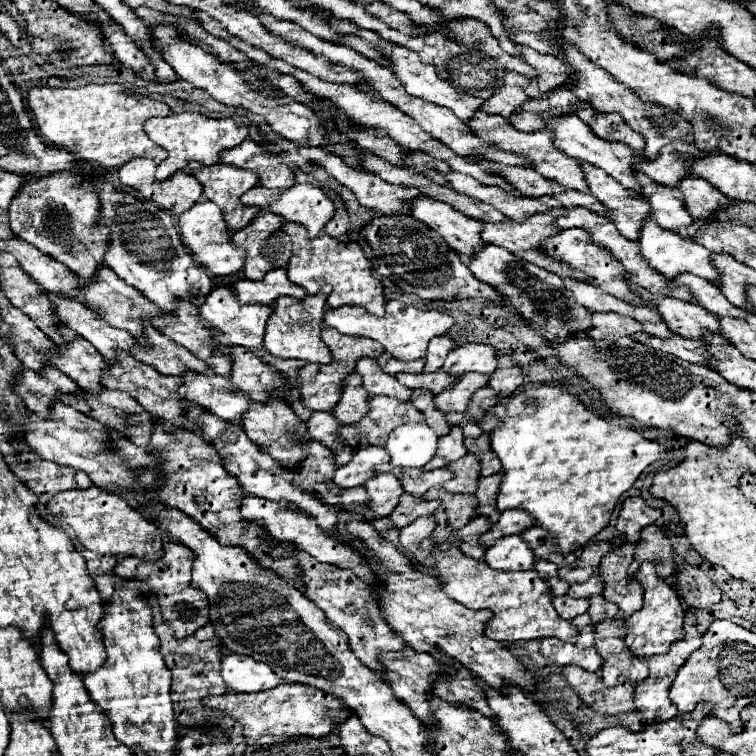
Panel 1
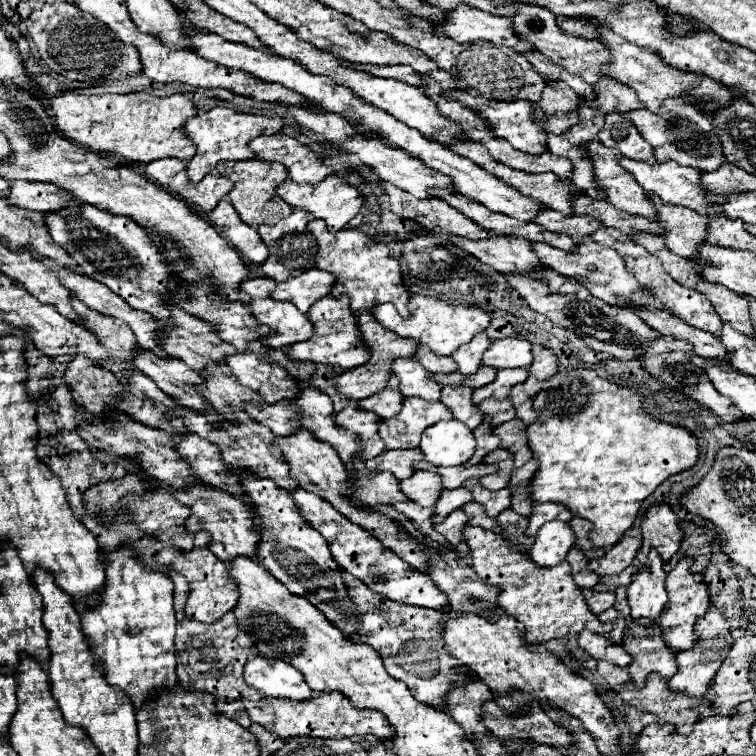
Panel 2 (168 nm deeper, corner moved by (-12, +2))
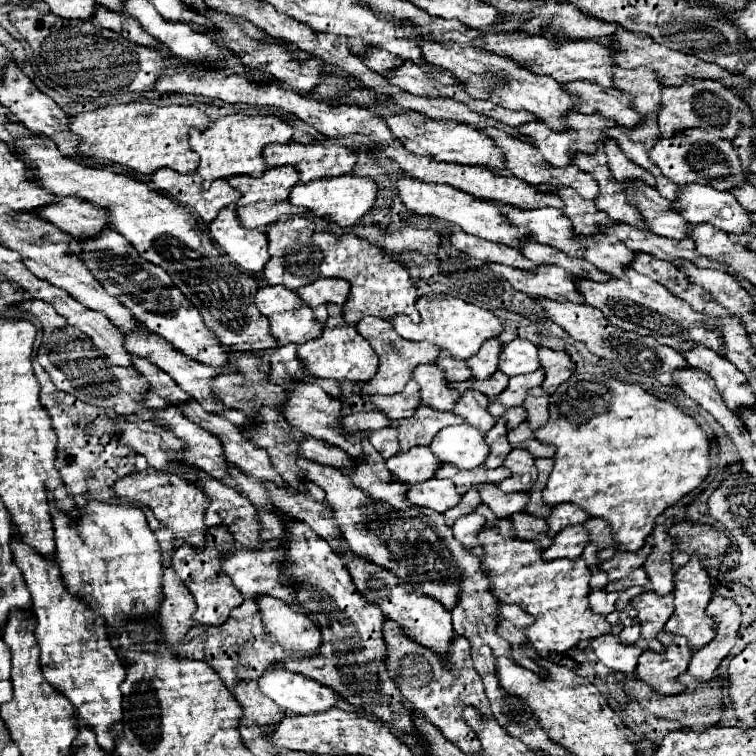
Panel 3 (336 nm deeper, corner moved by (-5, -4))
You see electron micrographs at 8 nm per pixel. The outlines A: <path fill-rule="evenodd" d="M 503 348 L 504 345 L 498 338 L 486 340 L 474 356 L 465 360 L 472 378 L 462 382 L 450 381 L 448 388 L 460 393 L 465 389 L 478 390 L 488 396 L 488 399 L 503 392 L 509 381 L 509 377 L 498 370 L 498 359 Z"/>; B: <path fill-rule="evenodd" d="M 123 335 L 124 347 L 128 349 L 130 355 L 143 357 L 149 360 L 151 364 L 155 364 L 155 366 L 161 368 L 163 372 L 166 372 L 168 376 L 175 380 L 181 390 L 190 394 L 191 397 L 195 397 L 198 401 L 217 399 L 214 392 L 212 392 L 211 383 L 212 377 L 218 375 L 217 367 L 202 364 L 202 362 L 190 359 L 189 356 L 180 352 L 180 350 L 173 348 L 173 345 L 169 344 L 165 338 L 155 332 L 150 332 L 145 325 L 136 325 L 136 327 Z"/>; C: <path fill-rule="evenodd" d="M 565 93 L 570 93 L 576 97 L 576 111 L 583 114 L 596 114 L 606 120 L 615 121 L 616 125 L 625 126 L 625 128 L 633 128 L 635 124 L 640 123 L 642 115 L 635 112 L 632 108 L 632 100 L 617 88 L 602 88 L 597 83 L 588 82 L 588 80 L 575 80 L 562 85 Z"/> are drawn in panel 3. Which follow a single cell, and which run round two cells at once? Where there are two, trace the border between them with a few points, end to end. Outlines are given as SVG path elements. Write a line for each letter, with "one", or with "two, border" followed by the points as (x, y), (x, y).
A: two, border (497, 370), (487, 378), (472, 378)
B: one
C: one

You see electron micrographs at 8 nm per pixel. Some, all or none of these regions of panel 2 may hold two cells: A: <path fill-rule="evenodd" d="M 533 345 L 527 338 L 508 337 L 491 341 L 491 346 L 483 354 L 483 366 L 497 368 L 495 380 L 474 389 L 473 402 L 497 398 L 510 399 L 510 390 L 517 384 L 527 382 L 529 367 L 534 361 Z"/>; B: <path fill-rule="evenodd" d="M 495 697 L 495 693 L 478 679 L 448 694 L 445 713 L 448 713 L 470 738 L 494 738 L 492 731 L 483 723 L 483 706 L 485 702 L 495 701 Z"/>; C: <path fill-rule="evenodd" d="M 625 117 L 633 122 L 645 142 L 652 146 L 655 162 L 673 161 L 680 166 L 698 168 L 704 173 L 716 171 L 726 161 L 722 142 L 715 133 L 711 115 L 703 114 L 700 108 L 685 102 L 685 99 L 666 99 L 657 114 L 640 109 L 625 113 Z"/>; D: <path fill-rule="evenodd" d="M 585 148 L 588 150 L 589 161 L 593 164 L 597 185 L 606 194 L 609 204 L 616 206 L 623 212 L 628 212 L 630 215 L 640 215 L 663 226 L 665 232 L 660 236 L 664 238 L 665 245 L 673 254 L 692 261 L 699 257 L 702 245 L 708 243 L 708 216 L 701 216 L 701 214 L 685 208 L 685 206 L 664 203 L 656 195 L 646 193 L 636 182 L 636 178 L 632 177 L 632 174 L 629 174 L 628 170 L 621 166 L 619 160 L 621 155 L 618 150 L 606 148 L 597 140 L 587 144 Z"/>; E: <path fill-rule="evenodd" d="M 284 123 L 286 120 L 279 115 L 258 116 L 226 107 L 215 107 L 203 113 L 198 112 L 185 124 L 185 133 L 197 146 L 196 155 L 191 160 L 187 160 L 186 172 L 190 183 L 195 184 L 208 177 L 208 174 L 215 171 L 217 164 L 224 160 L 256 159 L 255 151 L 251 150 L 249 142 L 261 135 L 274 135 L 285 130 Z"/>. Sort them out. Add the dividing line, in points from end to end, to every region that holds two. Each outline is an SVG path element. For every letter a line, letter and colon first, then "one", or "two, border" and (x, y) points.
A: two, border (528, 369), (524, 367), (501, 368), (498, 370)
B: one
C: one
D: two, border (649, 193), (648, 197), (655, 206), (657, 221)
E: one

